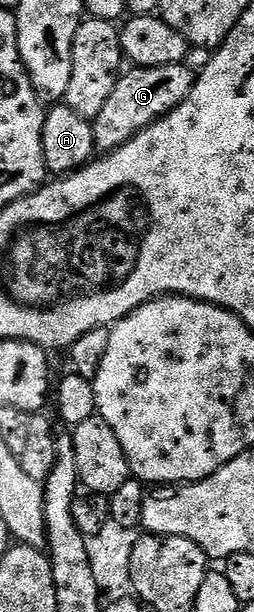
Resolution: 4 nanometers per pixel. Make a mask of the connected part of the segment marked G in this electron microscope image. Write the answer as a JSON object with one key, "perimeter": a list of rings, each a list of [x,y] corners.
{"perimeter":[[[184,63],[158,67],[133,67],[126,70],[118,78],[115,93],[107,97],[103,113],[99,113],[99,117],[92,120],[96,150],[101,153],[114,151],[140,131],[146,131],[150,125],[170,115],[189,96],[194,82],[194,68],[187,67]]]}

